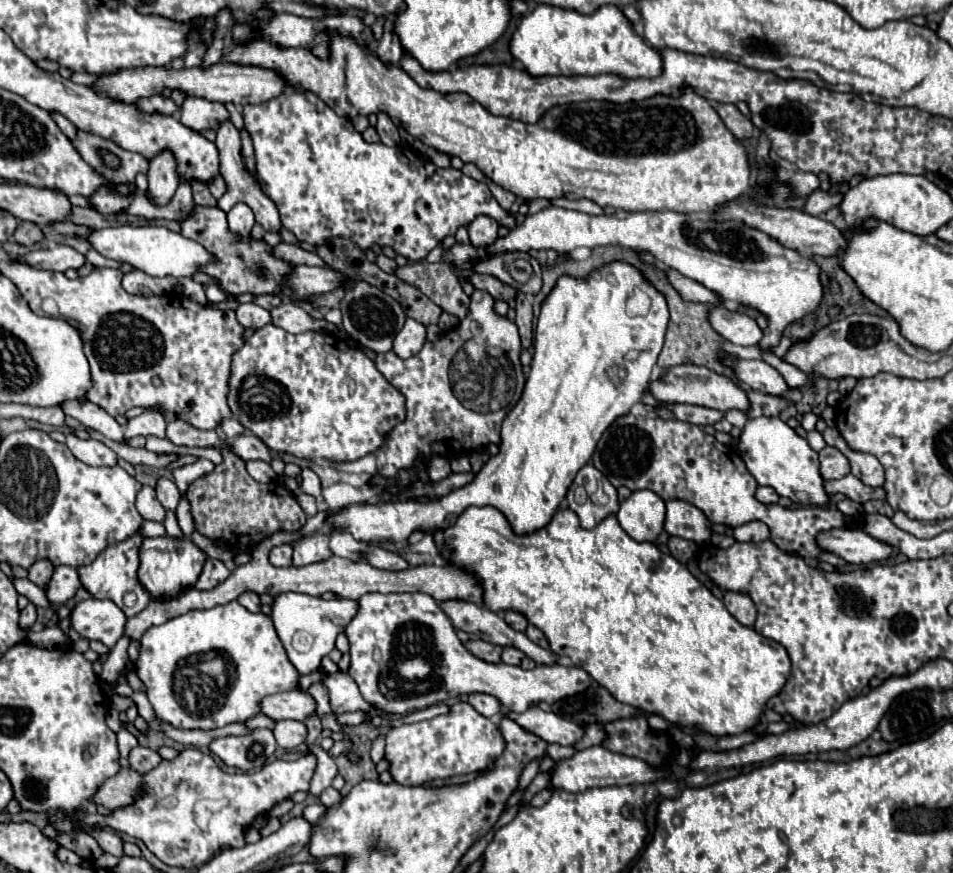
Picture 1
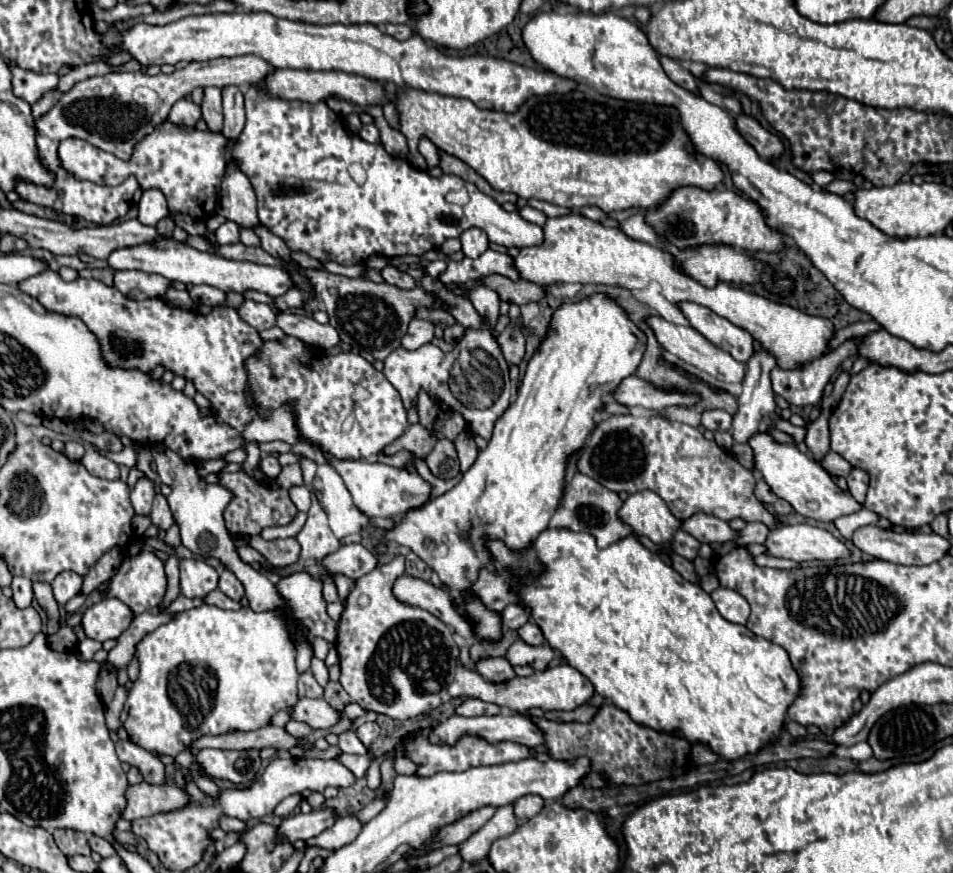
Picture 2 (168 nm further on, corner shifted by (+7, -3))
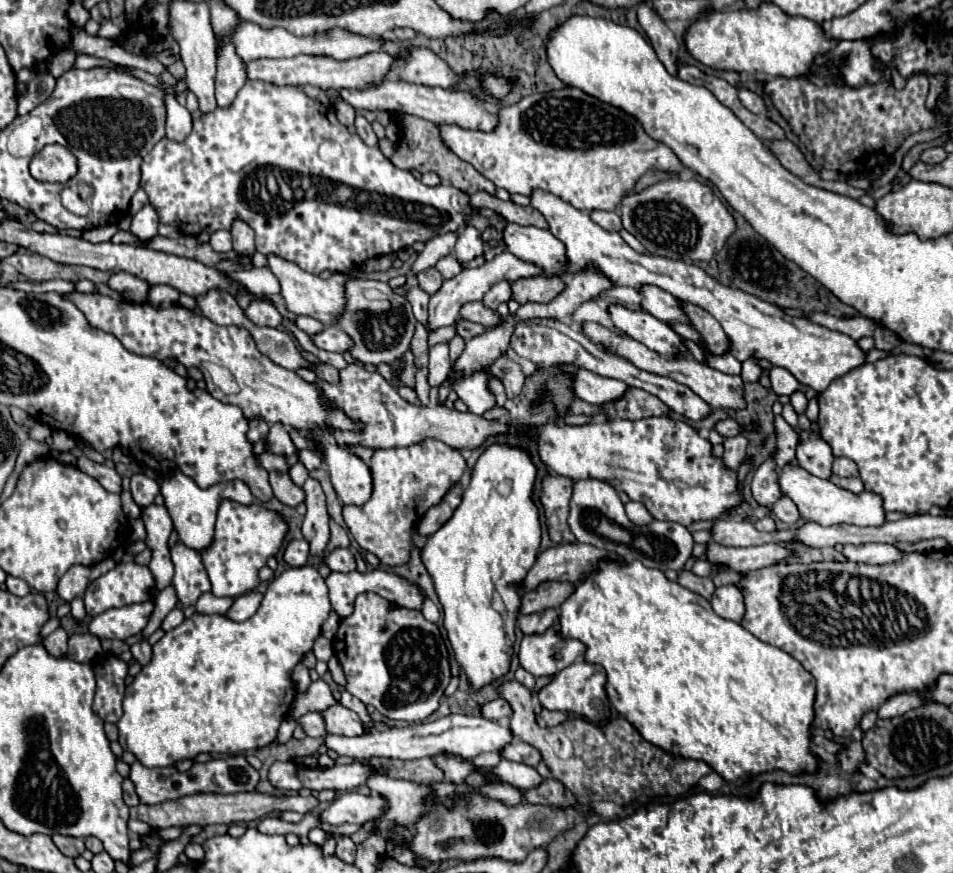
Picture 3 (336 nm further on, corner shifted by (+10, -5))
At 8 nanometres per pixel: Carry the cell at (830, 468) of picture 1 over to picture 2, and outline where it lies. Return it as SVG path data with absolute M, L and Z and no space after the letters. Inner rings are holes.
M832 450L820 460L820 466L822 466L830 476L848 476L848 472L852 470L852 464L846 462L840 454L836 454L836 452L832 452Z

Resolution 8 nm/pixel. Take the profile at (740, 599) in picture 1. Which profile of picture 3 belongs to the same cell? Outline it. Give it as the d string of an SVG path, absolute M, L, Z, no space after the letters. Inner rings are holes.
M721 586L715 590L711 606L715 610L715 614L719 614L721 618L733 620L733 622L741 622L743 614L745 614L745 602L743 602L743 594L739 590L739 586Z

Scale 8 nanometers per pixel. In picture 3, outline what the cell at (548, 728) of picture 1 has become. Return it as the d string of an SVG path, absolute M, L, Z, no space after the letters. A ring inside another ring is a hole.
M451 714L431 724L417 724L417 726L405 726L405 728L389 728L383 732L373 732L359 738L345 738L335 734L325 734L325 746L329 750L335 750L339 756L351 756L351 758L401 758L401 760L415 760L421 756L433 756L437 752L449 752L463 758L475 758L481 752L493 752L501 750L513 740L513 734L509 728L491 722L487 718L477 716L465 716L465 714Z

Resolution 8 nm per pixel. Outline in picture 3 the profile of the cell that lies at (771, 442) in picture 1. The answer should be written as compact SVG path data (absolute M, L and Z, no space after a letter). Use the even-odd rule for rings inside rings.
M785 466L779 472L779 486L781 492L787 494L799 508L801 516L805 520L813 520L823 526L833 524L853 524L853 526L883 526L885 524L885 510L883 510L883 498L875 492L863 490L859 494L843 490L831 480L821 480L809 472L805 472L801 466Z

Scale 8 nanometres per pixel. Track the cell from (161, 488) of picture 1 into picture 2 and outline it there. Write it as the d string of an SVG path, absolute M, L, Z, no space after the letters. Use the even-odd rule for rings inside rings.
M156 494L156 496L154 496L150 518L152 518L152 522L154 522L160 530L168 530L168 528L174 524L170 506L168 506L168 502L166 502L166 498L164 498L162 494Z

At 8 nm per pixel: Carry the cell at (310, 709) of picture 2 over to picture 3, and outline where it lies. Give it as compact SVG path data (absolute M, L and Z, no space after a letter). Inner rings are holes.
M341 704L325 710L323 718L327 724L327 732L331 734L337 734L337 736L363 736L365 734L365 726L359 720L359 716Z

